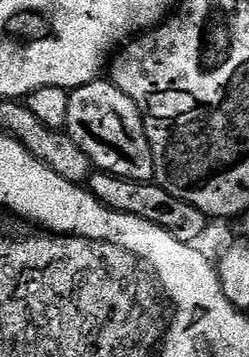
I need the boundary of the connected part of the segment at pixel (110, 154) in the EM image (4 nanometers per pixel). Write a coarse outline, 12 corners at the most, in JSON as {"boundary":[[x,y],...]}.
{"boundary":[[110,80],[70,90],[68,137],[96,170],[151,181],[143,114]]}

